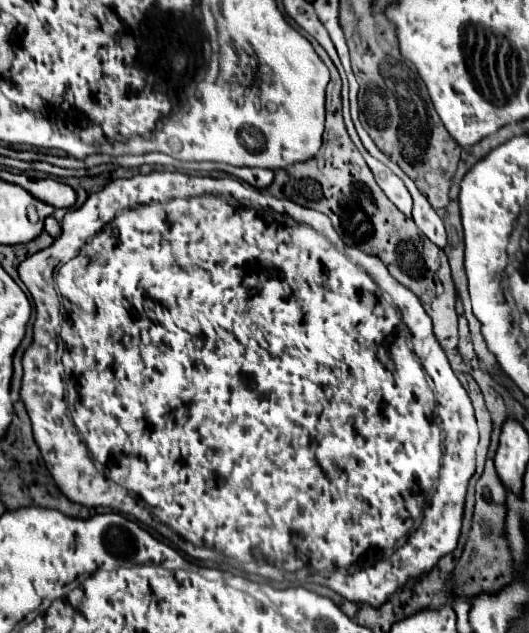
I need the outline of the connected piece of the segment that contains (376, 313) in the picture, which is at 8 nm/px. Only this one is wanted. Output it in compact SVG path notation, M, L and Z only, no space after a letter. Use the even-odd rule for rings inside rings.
M161 170L147 176L133 176L129 180L113 180L101 192L91 194L81 208L69 210L61 222L63 234L51 244L51 248L45 248L19 264L19 278L31 292L37 310L33 344L23 354L21 398L25 400L25 408L31 416L43 460L53 480L69 500L89 508L109 506L117 512L133 514L167 540L187 540L197 546L183 548L191 558L203 560L201 546L205 546L219 552L219 562L229 562L233 568L247 574L259 574L277 582L299 580L323 584L351 602L371 604L377 608L397 588L405 586L409 578L419 578L429 572L441 556L457 548L465 492L471 476L475 474L475 448L479 440L473 406L469 396L463 396L467 392L453 374L445 352L435 352L439 342L433 334L431 318L423 310L419 298L393 280L381 260L365 254L359 246L347 246L325 214L300 206L288 198L277 198L253 189L235 178L221 180ZM197 198L207 198L211 208L203 206ZM425 372L433 380L435 388ZM435 476L437 490L431 492Z

